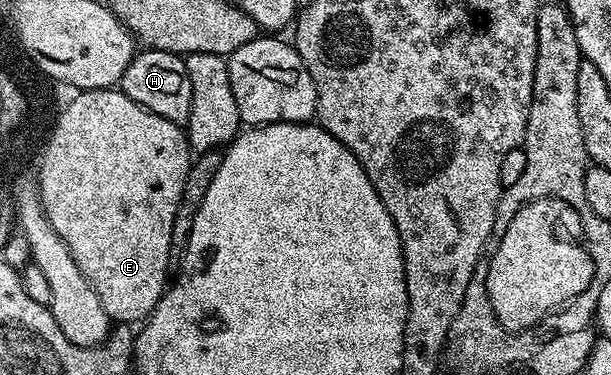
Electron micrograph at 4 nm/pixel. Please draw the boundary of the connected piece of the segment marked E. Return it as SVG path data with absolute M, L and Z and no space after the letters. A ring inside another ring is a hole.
M106 88L104 90L83 90L72 95L74 98L66 104L65 108L58 113L59 124L51 132L49 152L40 156L41 182L39 181L39 193L41 206L45 215L49 217L51 228L67 244L71 252L71 260L79 264L79 272L87 276L91 288L95 288L95 296L99 296L99 304L107 312L107 316L117 324L141 324L148 318L155 304L159 304L162 294L167 289L167 279L171 271L168 268L168 253L171 249L171 230L175 223L177 209L183 196L183 188L187 180L187 172L191 165L191 151L186 131L177 126L171 120L135 104L131 96L127 96L120 88Z

